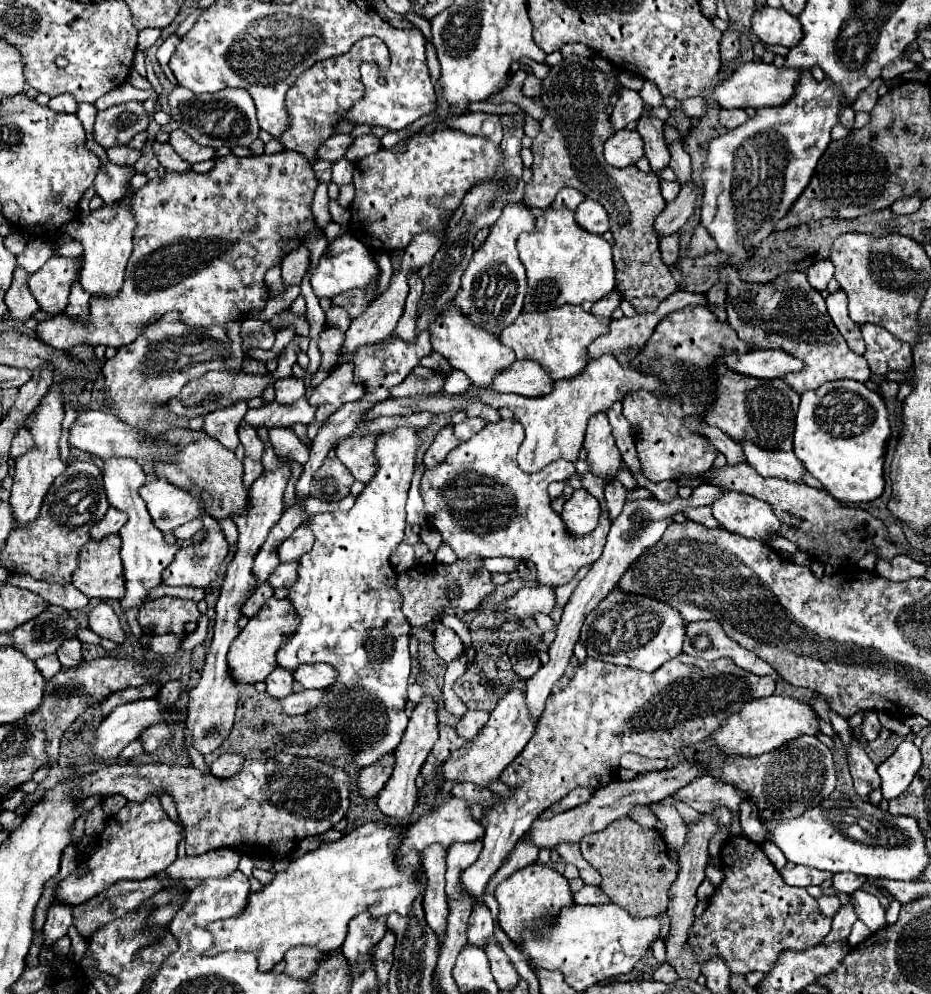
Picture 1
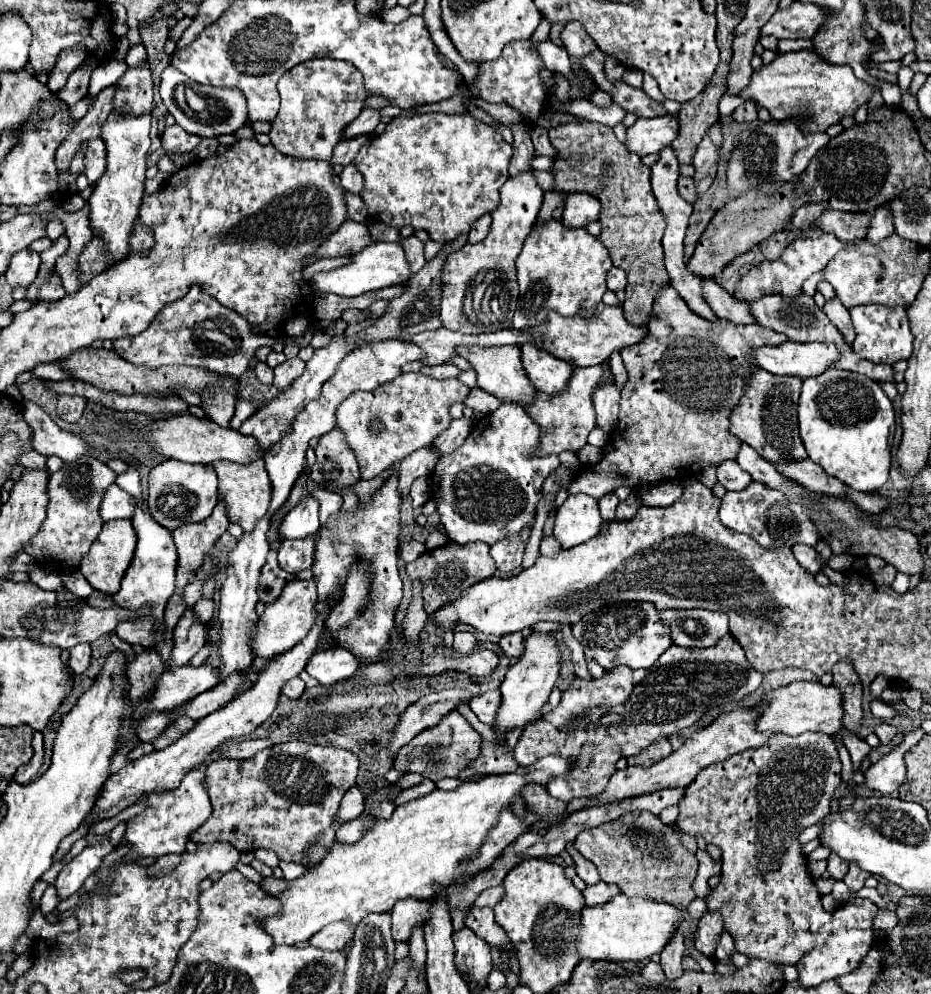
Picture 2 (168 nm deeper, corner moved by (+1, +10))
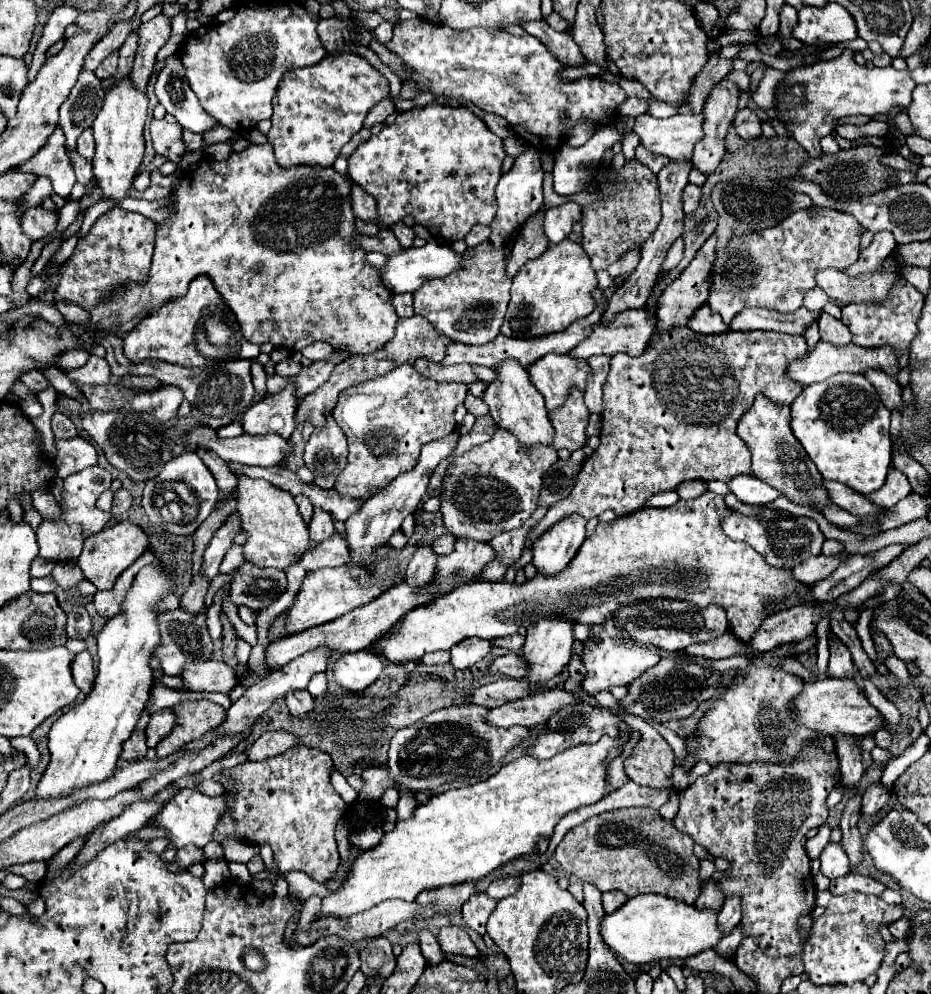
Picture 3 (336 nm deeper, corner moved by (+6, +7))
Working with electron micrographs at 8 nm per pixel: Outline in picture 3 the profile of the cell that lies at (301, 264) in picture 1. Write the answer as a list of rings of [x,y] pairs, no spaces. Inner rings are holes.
[[[381,228],[377,236],[357,236],[355,242],[365,248],[367,252],[381,252],[385,256],[391,256],[393,252],[403,252],[401,244],[397,246],[397,238],[393,236],[393,232],[389,228]]]

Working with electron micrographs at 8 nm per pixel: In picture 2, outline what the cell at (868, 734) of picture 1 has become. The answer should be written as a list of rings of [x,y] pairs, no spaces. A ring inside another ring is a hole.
[[[880,723],[880,725],[874,729],[874,733],[878,735],[878,739],[880,739],[882,743],[888,743],[888,741],[896,735],[896,727],[892,727],[892,725],[888,725],[888,723]]]

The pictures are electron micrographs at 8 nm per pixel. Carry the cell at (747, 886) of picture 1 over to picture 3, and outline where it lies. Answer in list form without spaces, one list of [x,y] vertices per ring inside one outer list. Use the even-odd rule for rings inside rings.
[[[807,744],[793,764],[719,764],[707,776],[697,778],[689,788],[679,792],[679,812],[673,824],[689,834],[695,844],[707,848],[713,858],[731,862],[727,878],[719,882],[725,896],[741,896],[743,934],[755,936],[767,956],[793,956],[803,952],[803,942],[797,932],[797,918],[815,908],[815,882],[809,870],[809,856],[801,838],[809,828],[817,828],[827,820],[827,794],[839,778],[837,754],[823,752],[817,744]]]

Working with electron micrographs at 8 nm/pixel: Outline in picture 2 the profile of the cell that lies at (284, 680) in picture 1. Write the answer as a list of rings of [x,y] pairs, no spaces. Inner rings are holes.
[[[294,677],[294,679],[290,679],[284,687],[282,687],[282,695],[286,695],[286,697],[292,697],[292,699],[296,699],[296,697],[300,697],[302,695],[302,691],[304,691],[304,681],[300,679],[300,677]]]

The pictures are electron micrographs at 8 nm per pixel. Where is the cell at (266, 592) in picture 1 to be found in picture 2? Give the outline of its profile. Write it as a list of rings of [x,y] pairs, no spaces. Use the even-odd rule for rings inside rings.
[[[270,551],[270,553],[268,553],[268,561],[266,561],[266,565],[262,567],[262,573],[260,573],[258,599],[264,601],[264,603],[274,601],[274,599],[280,595],[282,587],[284,587],[290,579],[292,579],[292,575],[278,567],[276,551]]]

